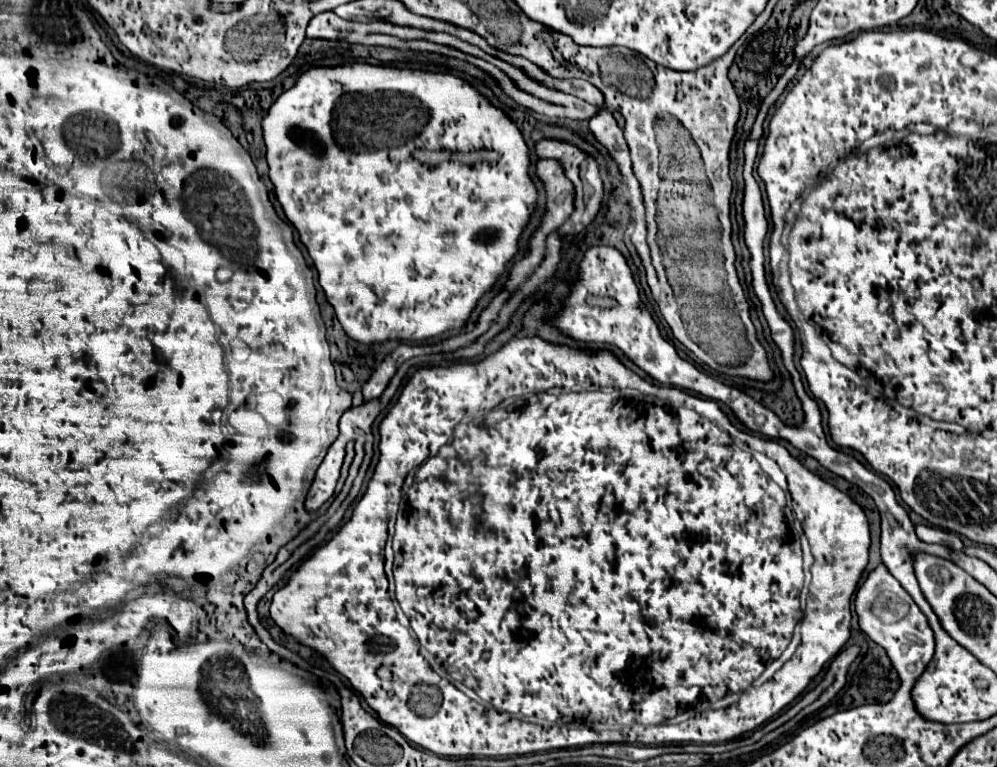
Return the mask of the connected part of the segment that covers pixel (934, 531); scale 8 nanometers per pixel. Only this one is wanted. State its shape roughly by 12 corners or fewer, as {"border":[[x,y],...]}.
{"border":[[922,523],[915,526],[919,539],[965,551],[955,533]]}

